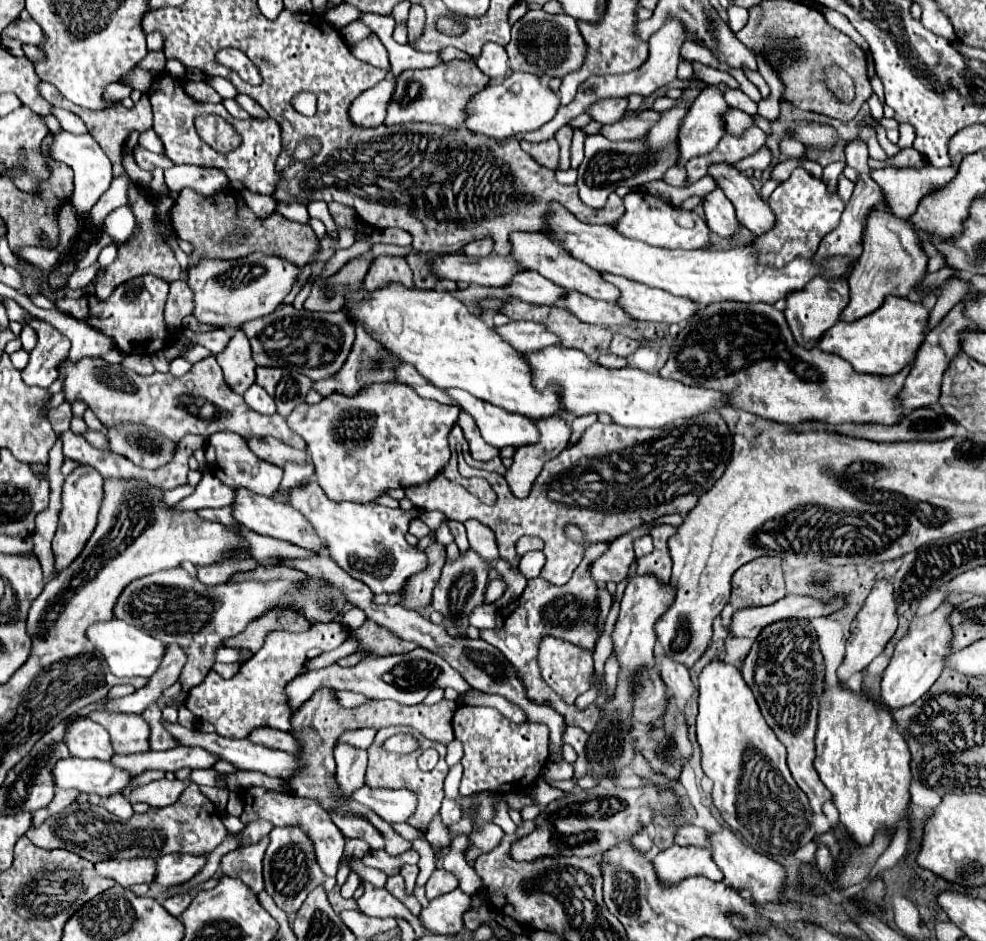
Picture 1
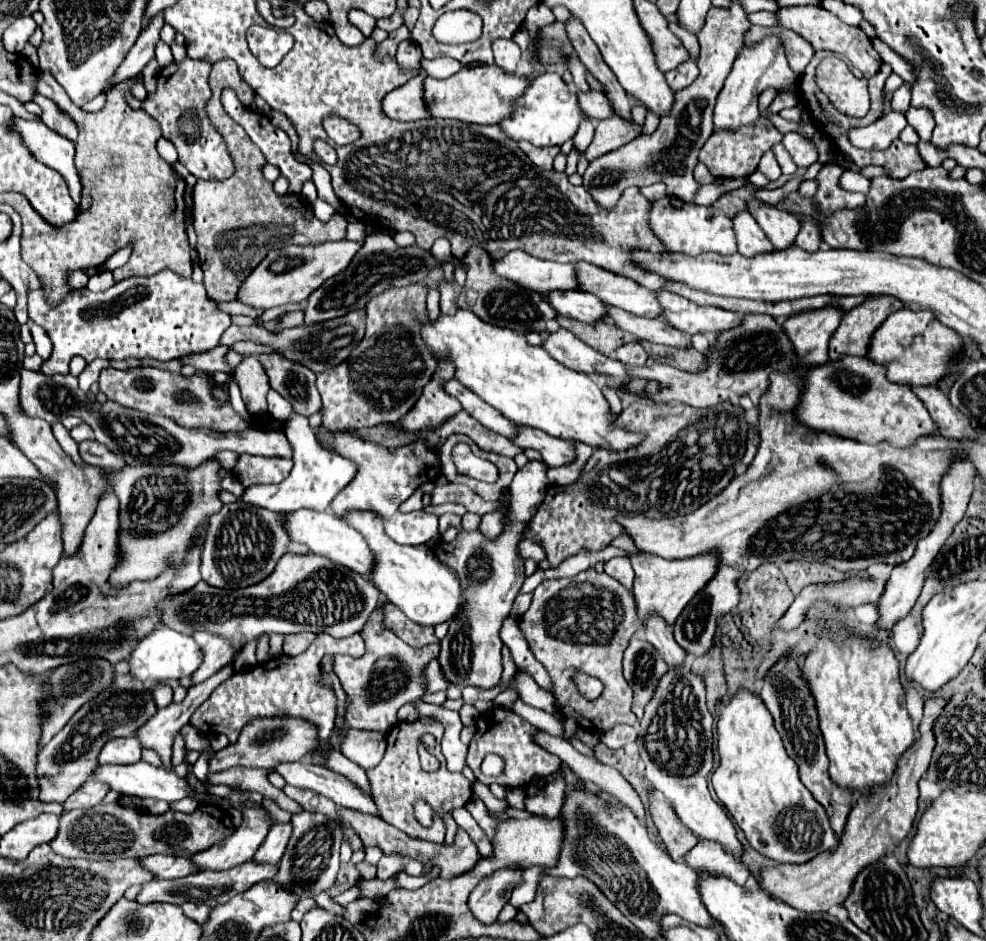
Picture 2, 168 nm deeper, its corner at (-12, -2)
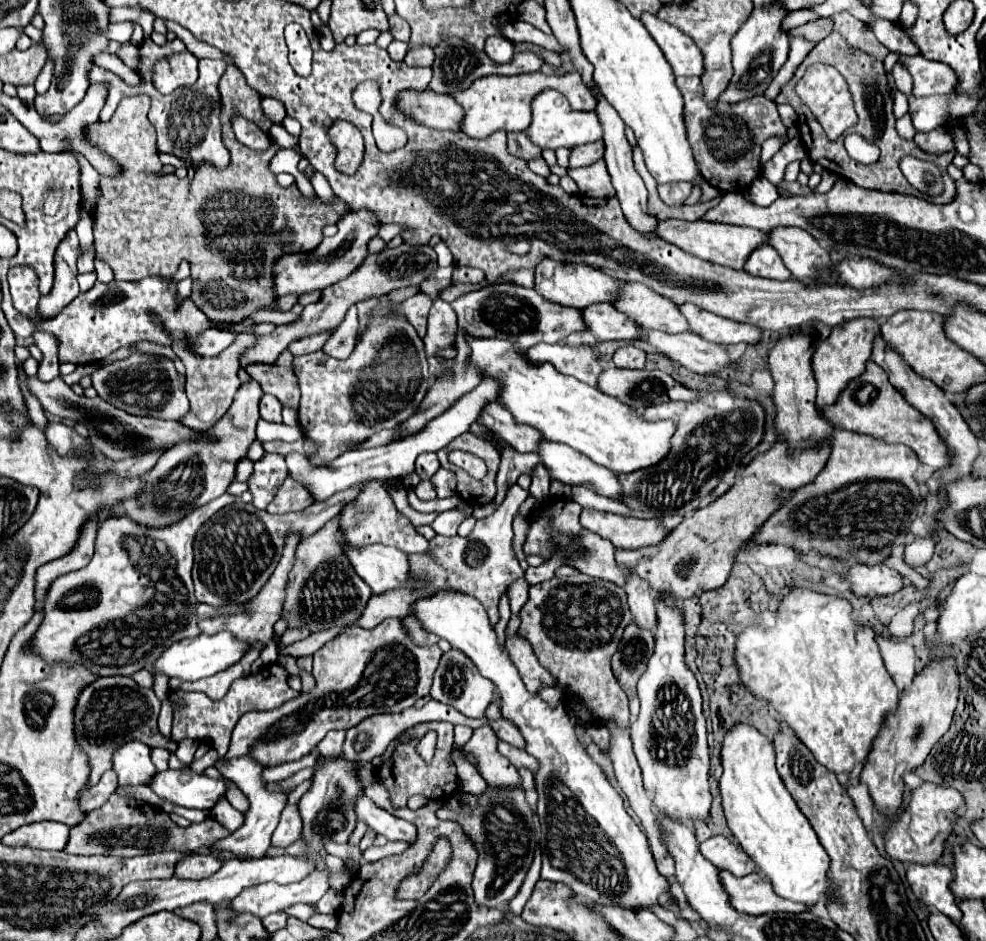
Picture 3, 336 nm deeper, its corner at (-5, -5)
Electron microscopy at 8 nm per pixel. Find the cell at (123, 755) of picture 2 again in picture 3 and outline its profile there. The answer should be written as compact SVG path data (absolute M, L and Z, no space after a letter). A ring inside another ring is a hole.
M129 741L113 755L113 771L119 775L119 785L149 785L155 775L151 763L151 747L139 741Z

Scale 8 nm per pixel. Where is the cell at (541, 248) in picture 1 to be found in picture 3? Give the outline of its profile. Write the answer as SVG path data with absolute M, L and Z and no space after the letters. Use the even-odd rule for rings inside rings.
M627 283L615 307L635 319L643 329L659 329L665 333L689 331L687 319L683 319L679 307L641 283Z

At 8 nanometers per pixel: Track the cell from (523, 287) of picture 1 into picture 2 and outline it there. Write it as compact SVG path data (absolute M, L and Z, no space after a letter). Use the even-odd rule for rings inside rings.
M582 290L548 292L548 294L544 294L544 298L548 298L550 306L558 314L568 316L568 318L576 318L582 322L594 322L606 314L604 302L588 292L582 292Z

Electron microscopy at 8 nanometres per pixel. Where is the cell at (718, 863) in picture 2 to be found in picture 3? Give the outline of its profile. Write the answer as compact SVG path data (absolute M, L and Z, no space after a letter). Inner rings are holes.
M723 835L711 837L701 843L701 853L719 869L727 869L737 877L743 877L747 873L753 873L755 861L739 847L735 841L729 841Z

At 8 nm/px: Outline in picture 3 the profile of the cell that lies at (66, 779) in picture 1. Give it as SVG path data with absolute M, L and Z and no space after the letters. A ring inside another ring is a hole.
M191 769L157 773L149 785L159 797L169 799L189 809L213 809L221 797L227 795L225 779L211 779L207 775L193 773Z

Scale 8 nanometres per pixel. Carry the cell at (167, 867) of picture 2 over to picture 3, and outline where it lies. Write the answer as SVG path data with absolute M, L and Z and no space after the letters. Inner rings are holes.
M191 855L187 859L181 859L175 867L175 877L181 879L207 879L219 867L223 865L223 859L217 857L205 857L205 855Z

